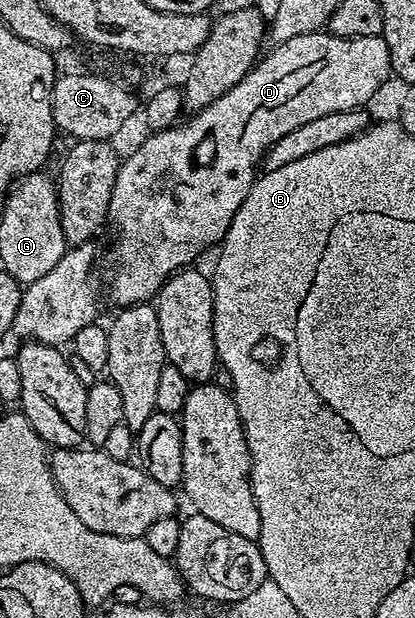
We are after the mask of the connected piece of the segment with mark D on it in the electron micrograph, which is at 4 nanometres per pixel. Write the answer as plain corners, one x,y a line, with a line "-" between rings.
319,31
296,35
296,39
288,39
269,51
216,103
197,110
169,129
151,132
127,157
125,154
118,167
116,187
112,187
108,218
109,228
114,228
118,236
110,249
110,297
115,306
153,302
173,273
193,266
209,245
221,242
231,219
240,211
240,203
244,203
259,176
262,158
276,139
284,139
288,131
296,131
296,127
320,119
320,115
365,106
365,101
377,95
386,76
389,78
392,73
388,43
381,35
337,37
335,33

